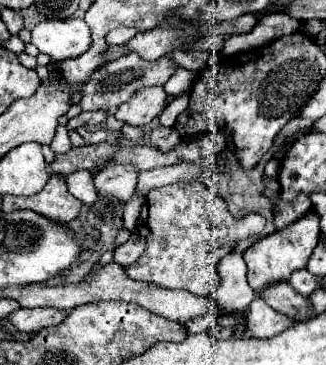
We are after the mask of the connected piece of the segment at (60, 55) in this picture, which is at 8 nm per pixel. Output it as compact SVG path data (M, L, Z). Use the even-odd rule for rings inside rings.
M84 19L42 21L32 29L32 43L40 53L48 53L54 61L82 55L90 47L90 29Z

